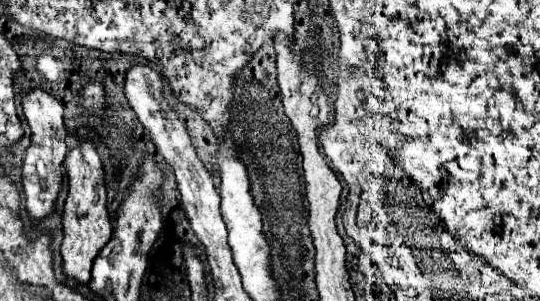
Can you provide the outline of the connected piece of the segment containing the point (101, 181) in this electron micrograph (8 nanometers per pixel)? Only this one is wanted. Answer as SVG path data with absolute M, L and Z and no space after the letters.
M85 140L79 144L79 148L73 148L65 160L63 166L69 176L69 196L63 206L63 244L61 244L61 256L63 256L63 272L77 282L87 284L91 278L91 262L95 254L107 244L111 238L111 220L107 214L107 198L105 198L105 176L103 176L103 164L99 160L97 148L91 140Z

